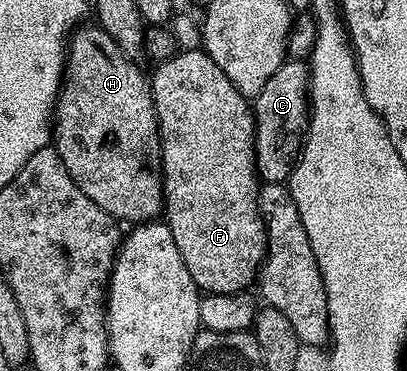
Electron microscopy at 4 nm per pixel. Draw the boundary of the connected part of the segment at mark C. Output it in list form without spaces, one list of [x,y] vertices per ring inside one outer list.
[[[286,59],[263,83],[263,91],[252,102],[253,114],[253,159],[257,162],[257,176],[266,185],[280,185],[288,182],[289,173],[297,164],[297,158],[301,156],[303,138],[309,123],[309,67],[305,61]]]

